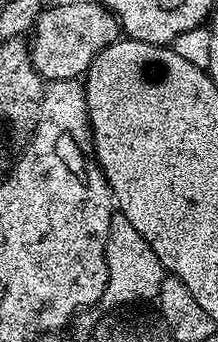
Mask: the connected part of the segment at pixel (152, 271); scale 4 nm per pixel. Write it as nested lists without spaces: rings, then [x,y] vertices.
[[[119,211],[113,212],[104,255],[109,277],[100,302],[102,307],[120,307],[136,301],[155,300],[166,274],[164,266],[161,265],[158,255],[154,253],[146,239]]]

